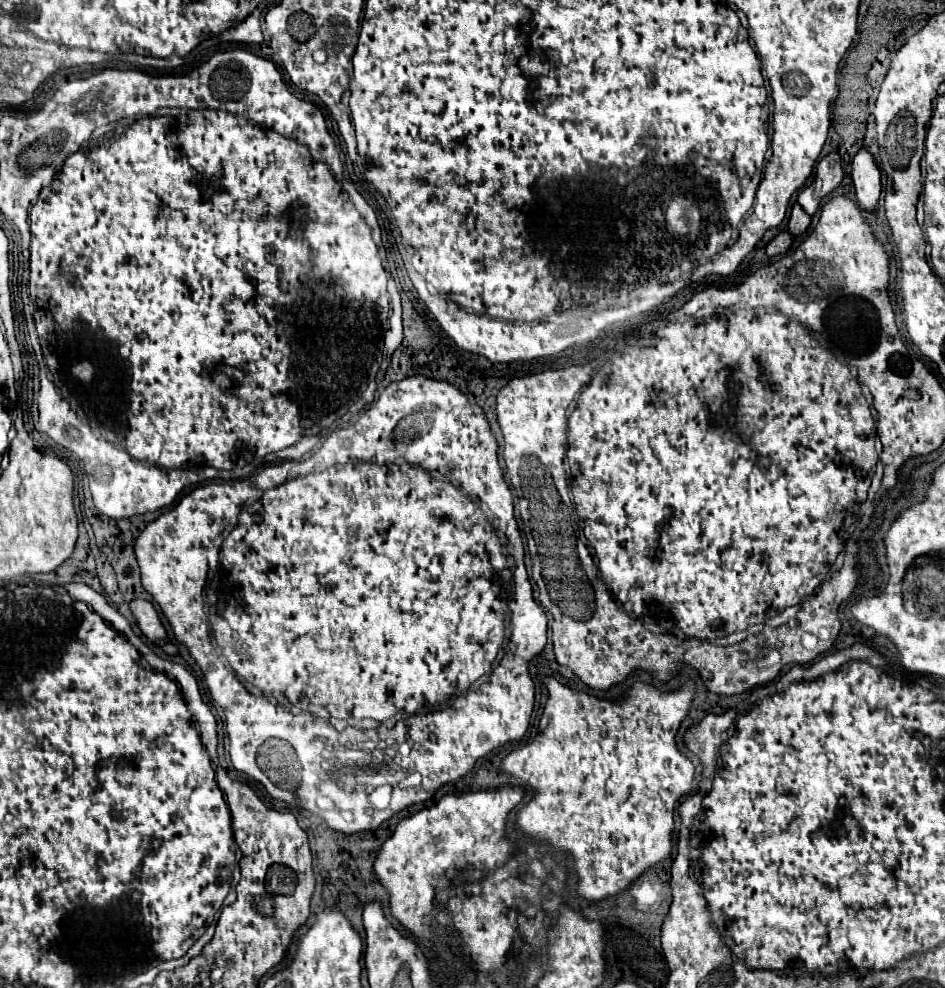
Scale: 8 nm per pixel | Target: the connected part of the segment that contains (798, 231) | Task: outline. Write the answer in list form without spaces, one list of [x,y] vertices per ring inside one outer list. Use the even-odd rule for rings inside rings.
[[[796,203],[792,207],[792,213],[790,213],[790,221],[788,221],[788,233],[792,237],[800,237],[810,225],[810,217],[804,213],[804,209]]]

